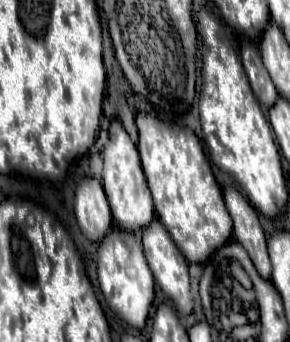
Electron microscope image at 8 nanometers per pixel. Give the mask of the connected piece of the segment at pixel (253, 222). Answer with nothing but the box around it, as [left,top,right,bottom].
[224,187,270,279]

